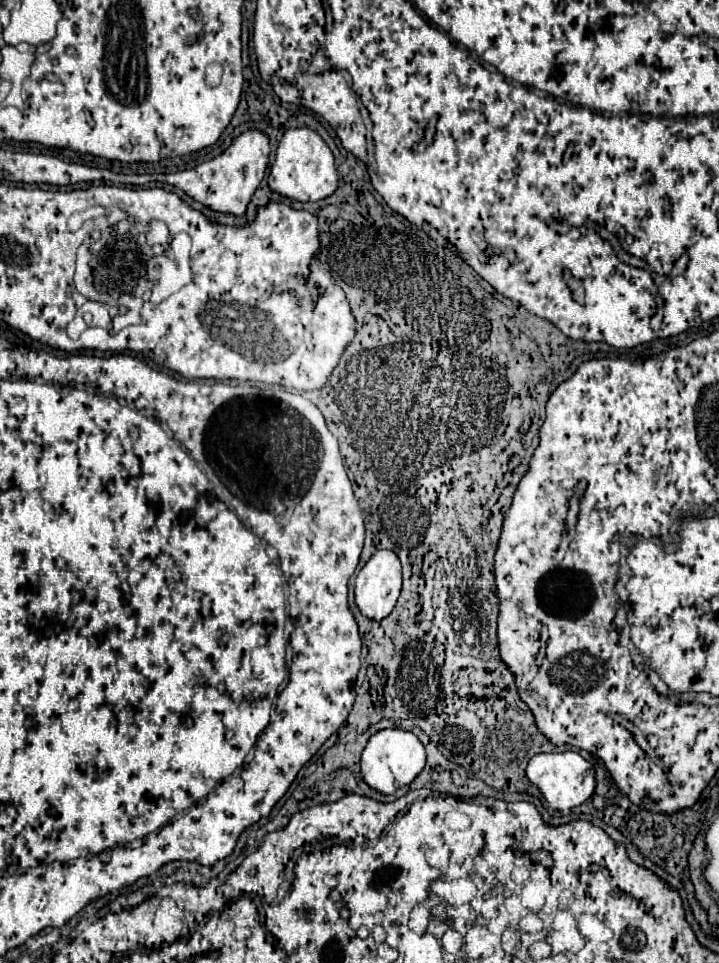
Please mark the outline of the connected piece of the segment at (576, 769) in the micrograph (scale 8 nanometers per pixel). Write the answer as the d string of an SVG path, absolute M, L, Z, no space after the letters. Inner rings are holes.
M574 750L550 752L550 754L542 752L542 754L532 756L532 760L526 766L526 776L544 794L544 798L548 800L548 806L554 808L554 810L560 810L564 814L568 814L570 808L580 806L582 802L586 802L592 796L594 786L596 786L594 764L588 762L586 758L582 758Z

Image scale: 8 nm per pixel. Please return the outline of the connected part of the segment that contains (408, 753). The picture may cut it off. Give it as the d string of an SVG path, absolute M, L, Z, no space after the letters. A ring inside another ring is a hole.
M386 728L376 732L360 758L360 770L362 770L362 778L366 780L366 784L382 794L394 794L398 788L408 786L424 768L426 764L426 754L424 754L424 744L418 740L416 734L406 732L406 730L398 730L398 728Z

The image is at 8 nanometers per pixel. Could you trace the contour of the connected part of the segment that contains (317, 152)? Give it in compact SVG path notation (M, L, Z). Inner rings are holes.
M308 126L286 130L278 144L276 160L270 168L268 186L286 198L298 202L308 202L308 200L316 202L330 196L336 190L336 184L338 184L338 176L336 176L334 156L328 144L322 140L322 136Z

